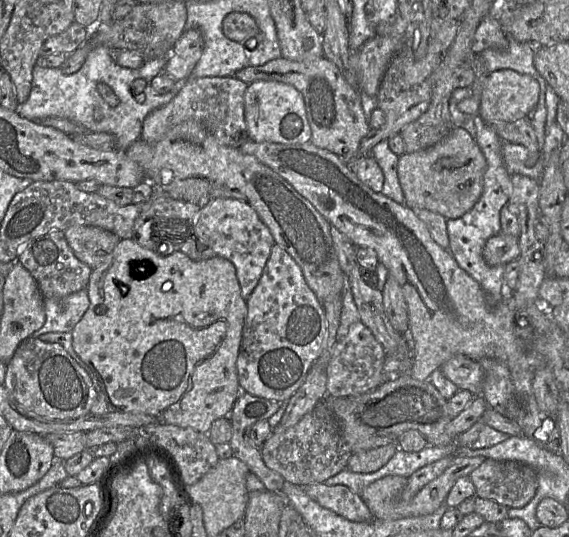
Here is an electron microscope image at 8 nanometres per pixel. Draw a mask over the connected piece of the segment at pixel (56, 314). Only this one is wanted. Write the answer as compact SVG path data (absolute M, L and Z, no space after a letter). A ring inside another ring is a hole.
M87 289L72 293L61 302L60 299L44 299L46 320L31 337L38 338L47 332L71 332L87 311L90 301Z

